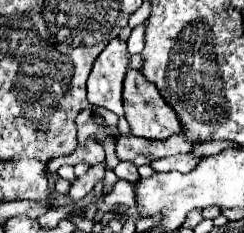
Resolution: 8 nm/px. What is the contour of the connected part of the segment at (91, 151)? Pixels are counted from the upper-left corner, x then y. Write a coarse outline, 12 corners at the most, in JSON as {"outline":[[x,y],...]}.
{"outline":[[96,141],[80,143],[70,157],[54,159],[48,173],[62,165],[104,163],[104,149]]}

